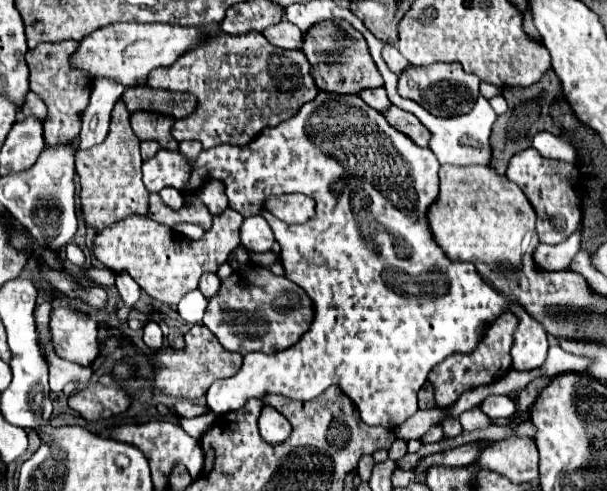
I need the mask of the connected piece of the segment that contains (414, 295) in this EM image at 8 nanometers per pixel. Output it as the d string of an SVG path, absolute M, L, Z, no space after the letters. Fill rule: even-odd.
M321 91L311 103L305 103L295 117L277 127L267 127L243 147L217 145L209 151L203 149L197 159L189 159L181 155L181 151L161 149L153 159L143 163L143 183L147 191L173 187L195 193L195 189L201 189L207 181L217 179L225 185L231 209L239 211L243 217L262 215L271 225L275 241L281 245L285 277L301 285L313 303L313 323L299 343L273 355L249 353L237 375L219 379L209 387L207 407L217 415L235 411L251 397L269 393L311 401L327 387L337 385L357 405L367 425L381 425L393 431L418 411L417 396L427 373L453 353L467 355L475 351L489 323L505 311L511 311L519 319L511 347L513 367L517 371L531 371L545 363L549 343L541 323L523 307L489 287L479 277L473 263L451 261L445 251L433 243L427 221L427 211L439 195L439 163L433 151L415 145L403 133L395 131L379 111L365 105L357 95L329 95ZM281 193L303 193L311 197L315 201L315 217L303 225L287 225L277 219L264 208L264 202L267 197ZM395 285L413 285L413 291L403 293L401 287Z

